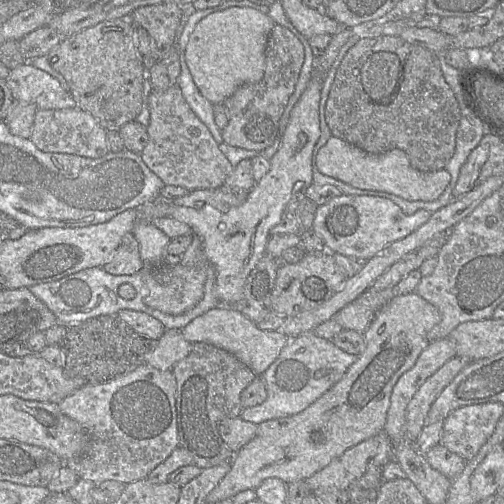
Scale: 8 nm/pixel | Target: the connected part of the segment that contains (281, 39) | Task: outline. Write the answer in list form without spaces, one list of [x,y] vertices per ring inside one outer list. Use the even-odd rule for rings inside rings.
[[[275,24],[267,40],[262,80],[240,86],[223,102],[229,119],[221,131],[226,144],[255,151],[263,151],[273,144],[279,120],[295,90],[304,60],[305,49],[301,41],[288,28]]]

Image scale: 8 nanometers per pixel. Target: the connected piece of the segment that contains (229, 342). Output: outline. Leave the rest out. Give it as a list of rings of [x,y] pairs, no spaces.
[[[222,304],[196,317],[181,331],[184,339],[192,344],[209,343],[231,353],[257,376],[262,375],[267,370],[290,340],[281,331],[259,329],[254,322],[233,306]]]

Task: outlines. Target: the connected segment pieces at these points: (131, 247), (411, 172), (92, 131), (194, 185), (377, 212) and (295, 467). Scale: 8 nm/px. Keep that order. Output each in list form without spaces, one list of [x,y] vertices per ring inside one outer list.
[[[128,233],[103,269],[112,275],[132,275],[140,272],[143,267],[139,243],[132,233]]]
[[[331,136],[319,150],[316,164],[322,174],[353,187],[391,193],[409,201],[436,200],[451,180],[451,175],[446,168],[434,172],[422,172],[413,168],[408,155],[401,149],[370,154],[335,136]]]
[[[78,107],[38,109],[30,137],[35,146],[47,153],[66,153],[87,158],[101,158],[110,152],[107,130],[89,113]]]
[[[176,84],[165,91],[152,90],[148,98],[150,111],[147,126],[148,143],[139,153],[148,168],[155,173],[165,185],[180,186],[189,191],[214,189],[221,187],[234,167],[219,149],[206,125],[192,111],[183,97],[180,87]]]
[[[342,194],[317,207],[312,229],[323,239],[326,251],[368,261],[388,245],[417,230],[431,215],[424,209],[406,215],[398,205],[385,197]]]
[[[416,291],[391,299],[377,312],[364,332],[365,349],[343,377],[303,411],[260,423],[255,437],[235,454],[231,469],[207,496],[206,503],[225,500],[247,489],[255,490],[267,478],[279,478],[285,483],[306,480],[347,449],[383,432],[395,384],[403,373],[415,365],[421,352],[430,344],[427,335],[440,320],[438,308]]]

